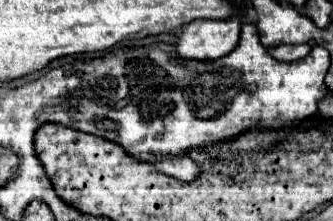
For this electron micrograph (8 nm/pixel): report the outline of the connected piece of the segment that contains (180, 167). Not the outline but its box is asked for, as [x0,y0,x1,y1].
[151,156,199,182]

